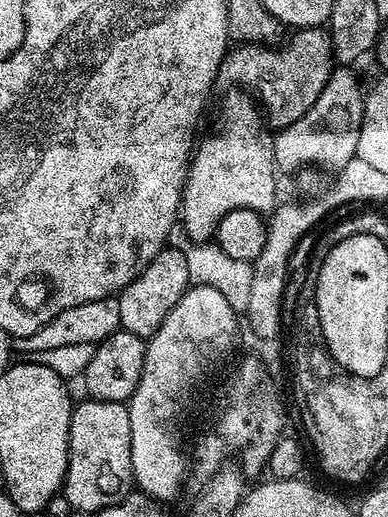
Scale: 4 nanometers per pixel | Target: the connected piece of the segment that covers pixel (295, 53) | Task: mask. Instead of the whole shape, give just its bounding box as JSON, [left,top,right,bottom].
[219,27,334,128]

